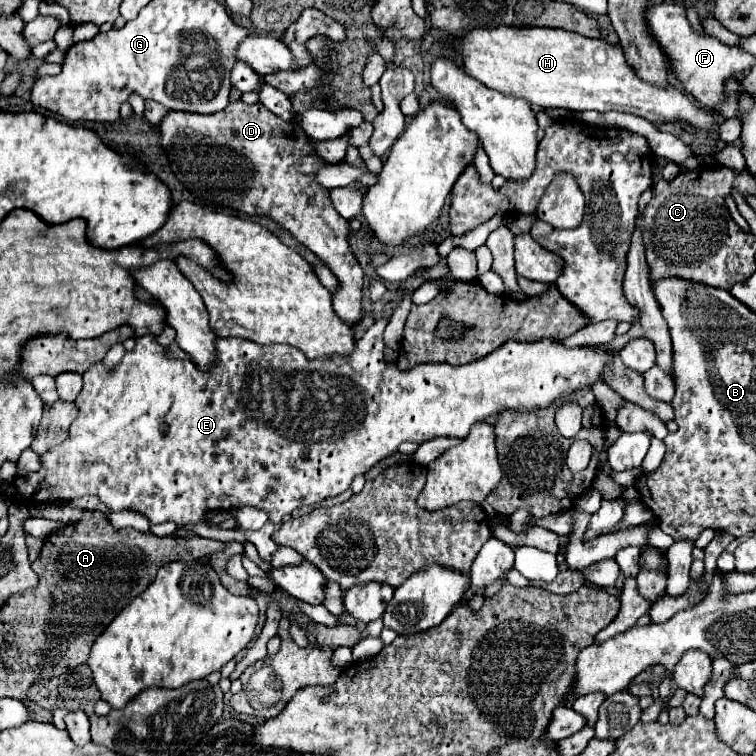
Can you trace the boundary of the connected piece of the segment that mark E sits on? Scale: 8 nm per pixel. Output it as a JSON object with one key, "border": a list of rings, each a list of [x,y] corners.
{"border":[[[377,319],[367,333],[357,341],[357,347],[353,355],[349,357],[323,357],[315,361],[307,361],[307,357],[291,347],[291,345],[259,345],[247,339],[215,339],[215,361],[211,369],[201,371],[195,367],[193,361],[183,361],[175,359],[169,353],[169,347],[161,345],[155,335],[145,335],[137,337],[135,349],[127,351],[123,361],[115,365],[113,369],[107,369],[103,363],[95,363],[95,367],[89,367],[83,373],[83,389],[75,401],[79,415],[75,423],[71,423],[69,437],[59,445],[53,447],[51,451],[41,455],[41,469],[35,473],[29,473],[25,477],[15,477],[13,479],[13,499],[21,501],[23,505],[33,505],[33,503],[67,503],[73,499],[79,499],[83,495],[95,495],[101,499],[103,505],[107,505],[109,511],[135,511],[145,515],[151,523],[165,523],[165,521],[175,521],[179,525],[199,525],[207,523],[211,511],[229,511],[229,509],[239,509],[239,507],[255,507],[261,509],[269,515],[271,523],[281,523],[283,515],[293,513],[299,505],[319,505],[321,501],[335,497],[343,491],[349,489],[351,481],[359,475],[365,475],[373,465],[377,465],[381,459],[397,453],[399,445],[405,441],[411,443],[425,443],[435,437],[455,437],[455,439],[465,439],[469,435],[469,429],[473,423],[483,421],[491,415],[499,415],[505,409],[515,409],[515,411],[535,411],[535,409],[545,409],[555,403],[555,399],[561,399],[563,395],[571,395],[583,387],[591,387],[597,381],[603,381],[603,367],[611,363],[611,355],[617,355],[617,351],[607,351],[607,349],[595,349],[595,347],[563,347],[563,343],[553,341],[553,339],[543,339],[535,343],[519,343],[519,341],[509,341],[503,343],[503,347],[495,349],[491,355],[485,355],[483,359],[471,361],[467,365],[449,365],[449,363],[423,363],[417,365],[415,369],[401,371],[395,363],[387,363],[383,359],[383,347],[379,343],[379,337],[383,337],[383,329],[387,325],[387,319]]]}

